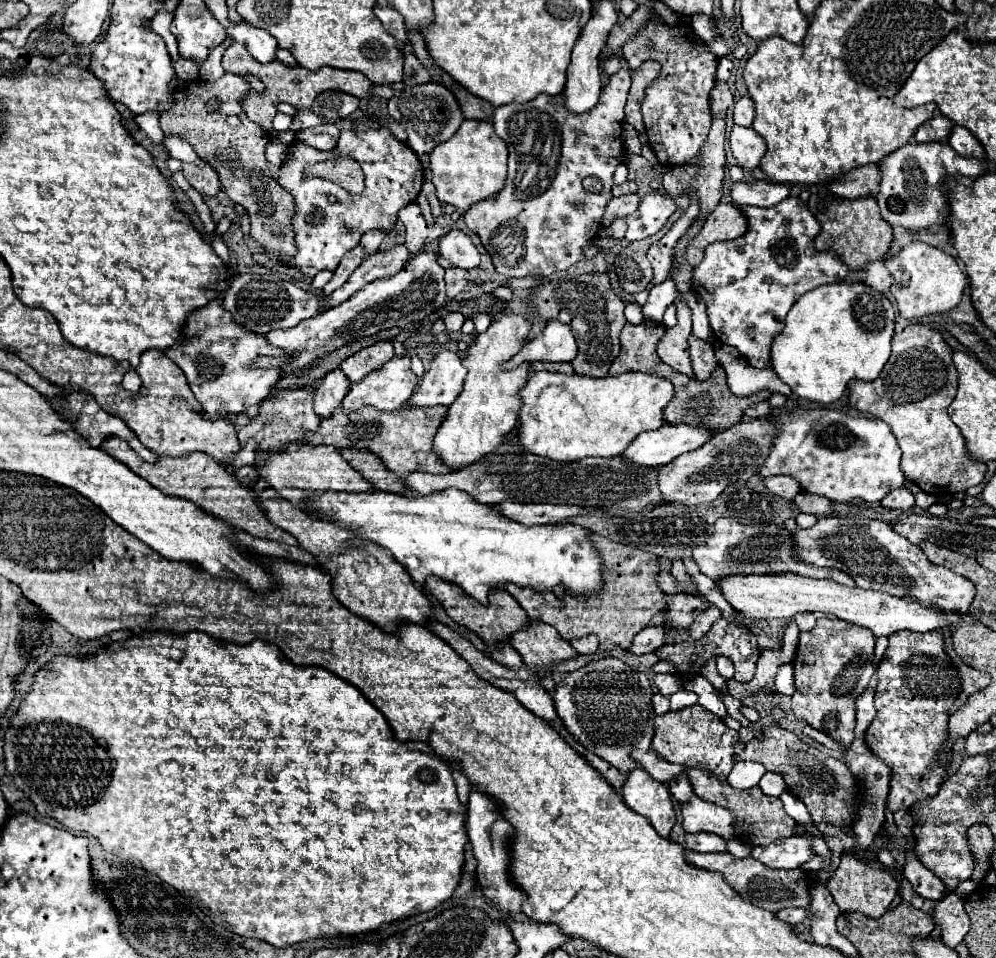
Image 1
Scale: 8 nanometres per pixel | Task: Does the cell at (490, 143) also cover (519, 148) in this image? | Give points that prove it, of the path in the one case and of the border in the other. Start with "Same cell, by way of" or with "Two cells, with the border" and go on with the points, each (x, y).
Two cells, with the border (464, 213), (470, 209), (470, 206), (494, 197), (505, 186), (509, 150), (507, 143), (495, 133), (495, 128), (490, 120)

